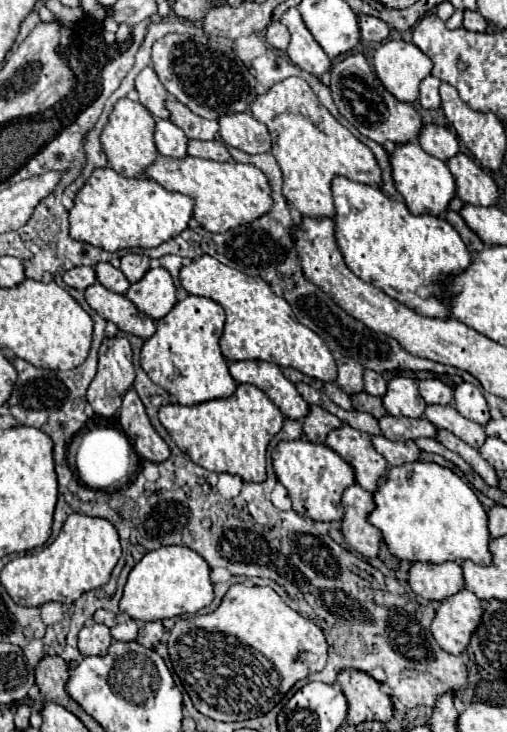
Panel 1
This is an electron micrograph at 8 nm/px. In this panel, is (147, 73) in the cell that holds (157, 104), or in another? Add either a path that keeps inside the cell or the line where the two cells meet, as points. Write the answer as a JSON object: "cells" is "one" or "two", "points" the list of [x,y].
{"cells":"one","points":[[148,89]]}

